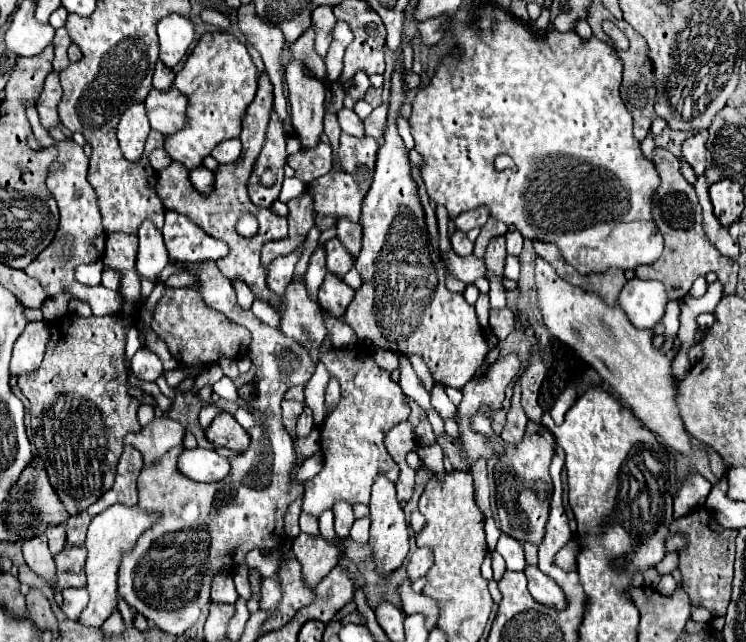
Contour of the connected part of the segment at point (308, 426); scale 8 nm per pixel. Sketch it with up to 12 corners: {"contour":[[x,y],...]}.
{"contour":[[304,407],[296,431],[300,437],[314,427],[312,409]]}

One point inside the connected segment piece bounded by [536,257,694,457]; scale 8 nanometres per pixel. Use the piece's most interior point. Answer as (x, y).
(603, 336)

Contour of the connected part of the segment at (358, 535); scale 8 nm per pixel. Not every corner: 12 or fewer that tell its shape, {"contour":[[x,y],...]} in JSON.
{"contour":[[370,517],[356,519],[350,537],[367,543]]}

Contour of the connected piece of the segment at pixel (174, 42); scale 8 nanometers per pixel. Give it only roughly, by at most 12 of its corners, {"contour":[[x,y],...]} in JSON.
{"contour":[[180,13],[158,21],[160,59],[176,67],[194,39]]}

